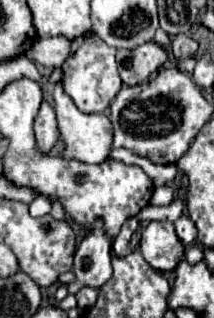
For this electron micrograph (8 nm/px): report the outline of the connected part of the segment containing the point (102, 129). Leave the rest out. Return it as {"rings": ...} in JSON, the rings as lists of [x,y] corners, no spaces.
{"rings":[[[56,83],[56,91],[54,91],[54,111],[58,117],[60,135],[66,143],[66,151],[64,151],[66,159],[78,159],[84,163],[102,163],[108,159],[108,153],[112,149],[112,137],[114,137],[112,121],[108,115],[104,115],[104,113],[88,115],[88,113],[78,111],[74,101],[62,91],[60,83]]]}

